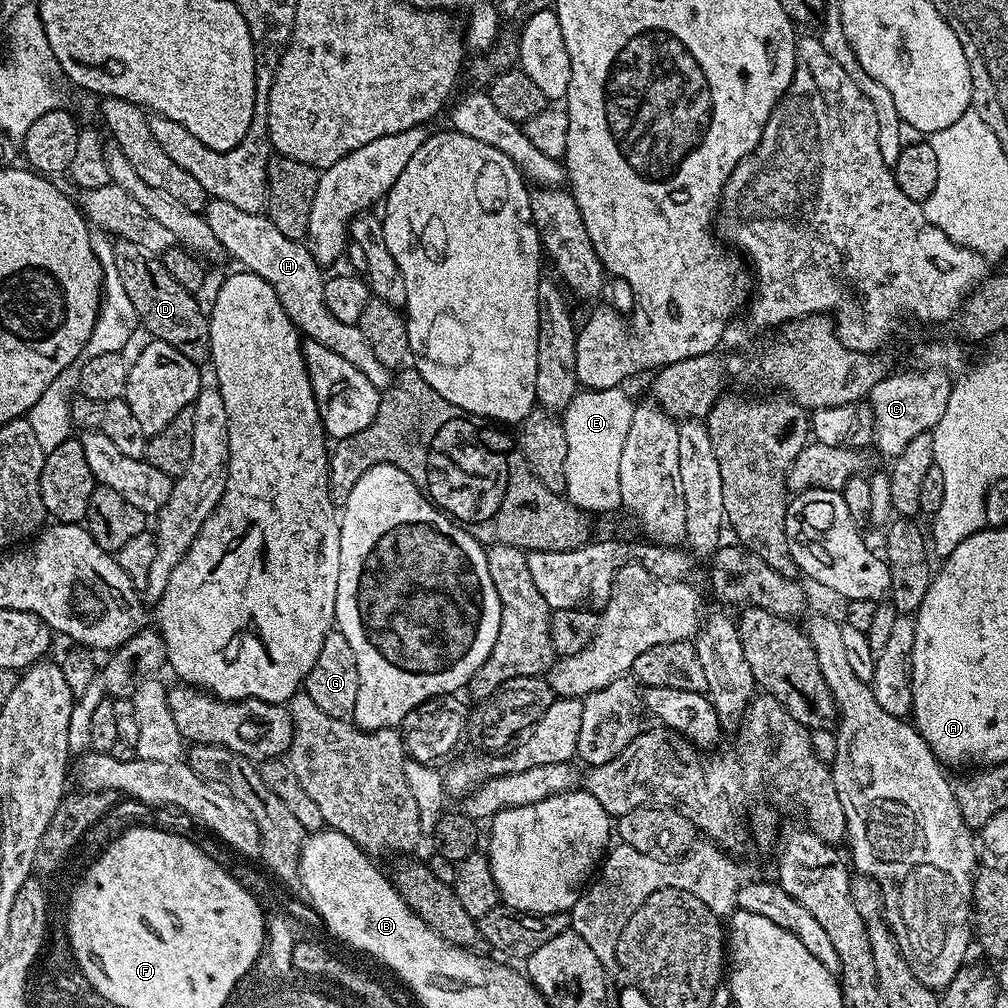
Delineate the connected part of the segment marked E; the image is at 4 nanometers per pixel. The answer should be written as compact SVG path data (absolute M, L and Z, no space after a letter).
M623 387L577 391L570 406L562 413L567 443L563 495L575 508L589 514L612 512L622 504L618 490L618 462L622 459L622 446L630 430L634 407L634 400L624 391Z

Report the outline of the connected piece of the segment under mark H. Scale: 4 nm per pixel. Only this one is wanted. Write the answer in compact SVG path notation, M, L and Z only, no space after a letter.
M215 198L209 201L204 217L229 257L236 258L243 269L270 282L287 316L295 322L305 337L326 346L332 353L341 355L355 369L362 370L366 378L381 392L389 387L394 379L393 373L375 357L365 332L357 323L344 323L334 318L329 310L325 302L326 280L324 274L321 274L321 265L303 241L290 239L282 234L263 213L239 210L236 206Z

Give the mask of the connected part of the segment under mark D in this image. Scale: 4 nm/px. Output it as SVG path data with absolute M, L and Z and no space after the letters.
M119 240L115 243L115 266L121 275L122 286L140 318L139 325L146 328L147 335L181 350L197 364L203 363L203 359L205 361L209 357L209 324L205 309L202 310L196 300L198 298L174 281L159 257L132 242Z

